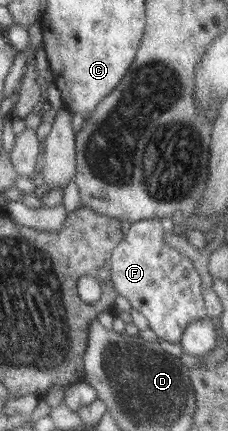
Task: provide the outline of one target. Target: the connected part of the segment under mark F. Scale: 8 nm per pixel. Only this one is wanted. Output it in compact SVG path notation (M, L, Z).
M161 220L134 222L114 247L110 274L117 294L124 296L134 310L148 320L148 326L160 340L179 343L184 329L206 319L203 286L197 268L164 240Z

